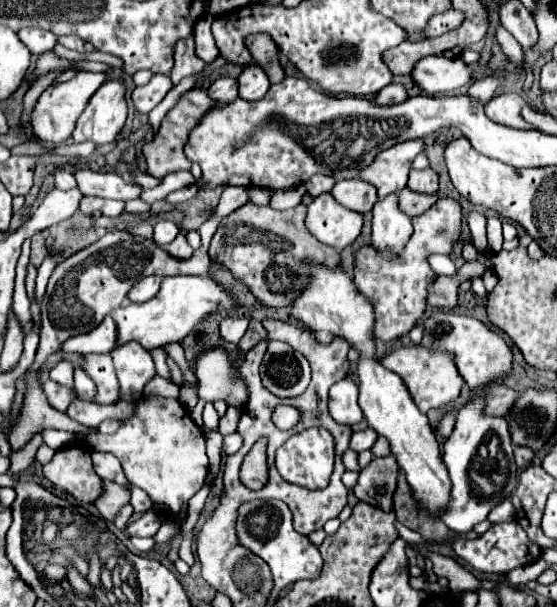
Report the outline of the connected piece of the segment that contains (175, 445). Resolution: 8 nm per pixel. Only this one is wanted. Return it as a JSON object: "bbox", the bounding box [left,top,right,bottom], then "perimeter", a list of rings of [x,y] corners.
{"bbox":[86,397,208,519],"perimeter":[[[144,397],[132,419],[124,421],[114,435],[86,437],[90,449],[112,453],[120,459],[126,479],[148,493],[152,503],[170,507],[180,519],[186,517],[188,499],[204,485],[208,475],[206,441],[202,429],[190,419],[178,399]]]}

